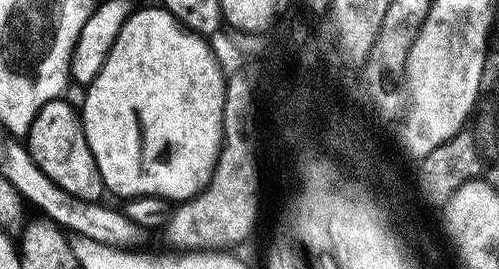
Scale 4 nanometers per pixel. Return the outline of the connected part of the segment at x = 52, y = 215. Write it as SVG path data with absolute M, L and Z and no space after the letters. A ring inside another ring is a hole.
M28 151L23 154L23 179L17 181L17 191L30 205L34 205L45 215L50 222L66 229L68 232L75 232L76 236L93 239L102 245L112 247L127 247L132 239L135 226L132 221L124 216L122 210L111 209L98 202L77 202L65 191L61 191L44 172L37 167Z

